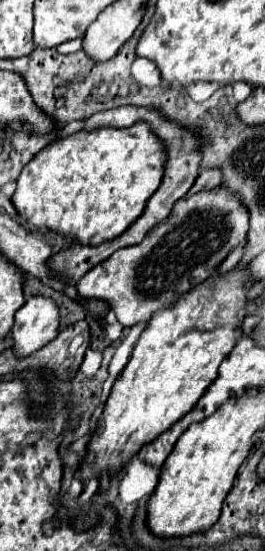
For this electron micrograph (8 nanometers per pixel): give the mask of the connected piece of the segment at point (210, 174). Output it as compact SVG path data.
M214 170L200 172L196 178L196 184L186 192L186 196L192 196L194 192L202 192L202 190L214 190L220 186L220 182L222 182L222 176L218 176L218 172Z

